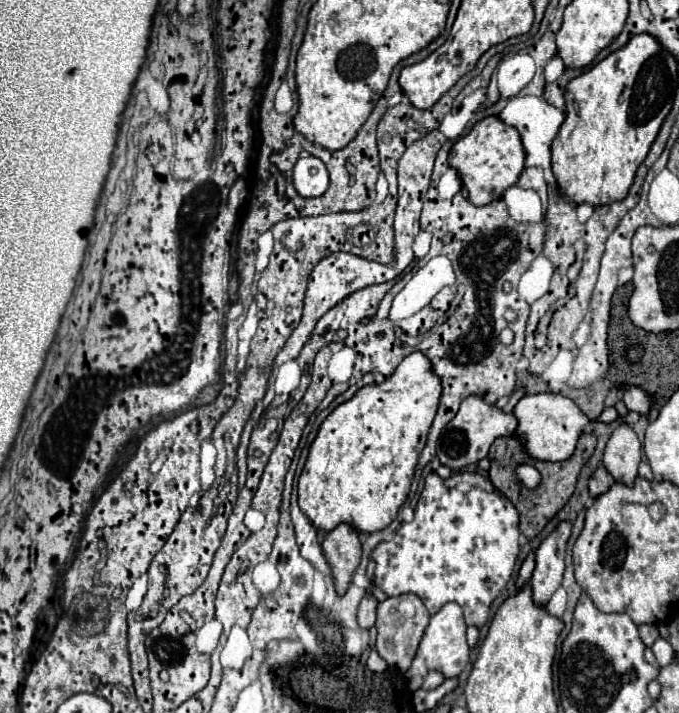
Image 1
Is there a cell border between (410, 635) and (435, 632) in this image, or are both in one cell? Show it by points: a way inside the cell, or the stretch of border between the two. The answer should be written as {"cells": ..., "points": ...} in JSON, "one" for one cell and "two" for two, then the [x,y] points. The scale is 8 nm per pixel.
{"cells":"two","points":[[403,674],[411,667],[411,662],[425,633],[425,628],[429,625],[430,615]]}

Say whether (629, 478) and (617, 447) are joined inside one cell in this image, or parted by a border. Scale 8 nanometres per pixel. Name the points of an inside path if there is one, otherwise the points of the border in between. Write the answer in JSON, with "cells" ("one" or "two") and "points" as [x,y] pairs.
{"cells":"one","points":[[627,457]]}

